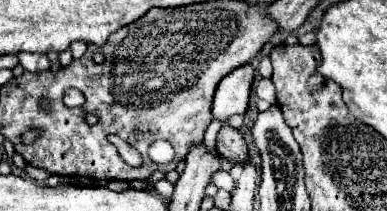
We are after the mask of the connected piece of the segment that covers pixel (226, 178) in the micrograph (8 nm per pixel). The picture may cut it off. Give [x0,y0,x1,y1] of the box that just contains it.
[210,170,234,192]

